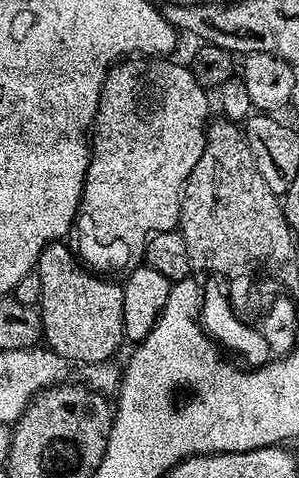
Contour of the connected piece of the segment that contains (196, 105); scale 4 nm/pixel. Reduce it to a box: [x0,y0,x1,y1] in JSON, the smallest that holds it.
[75,56,210,276]

